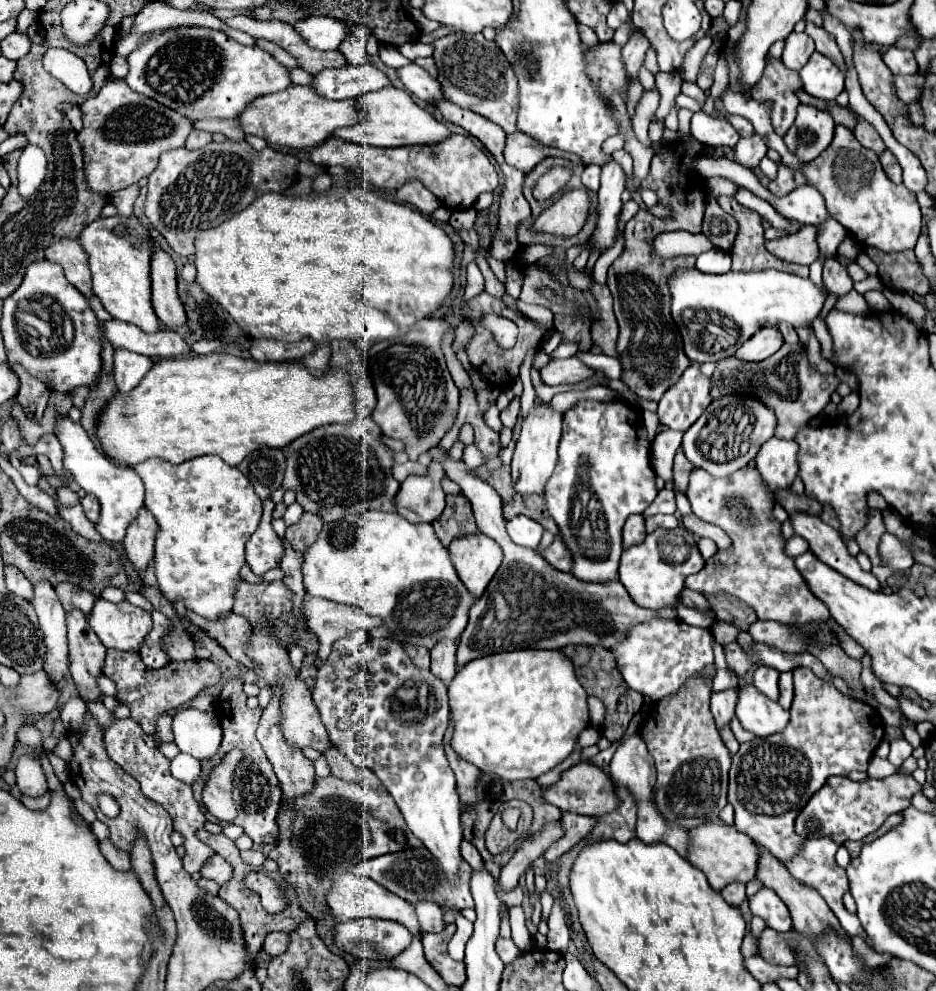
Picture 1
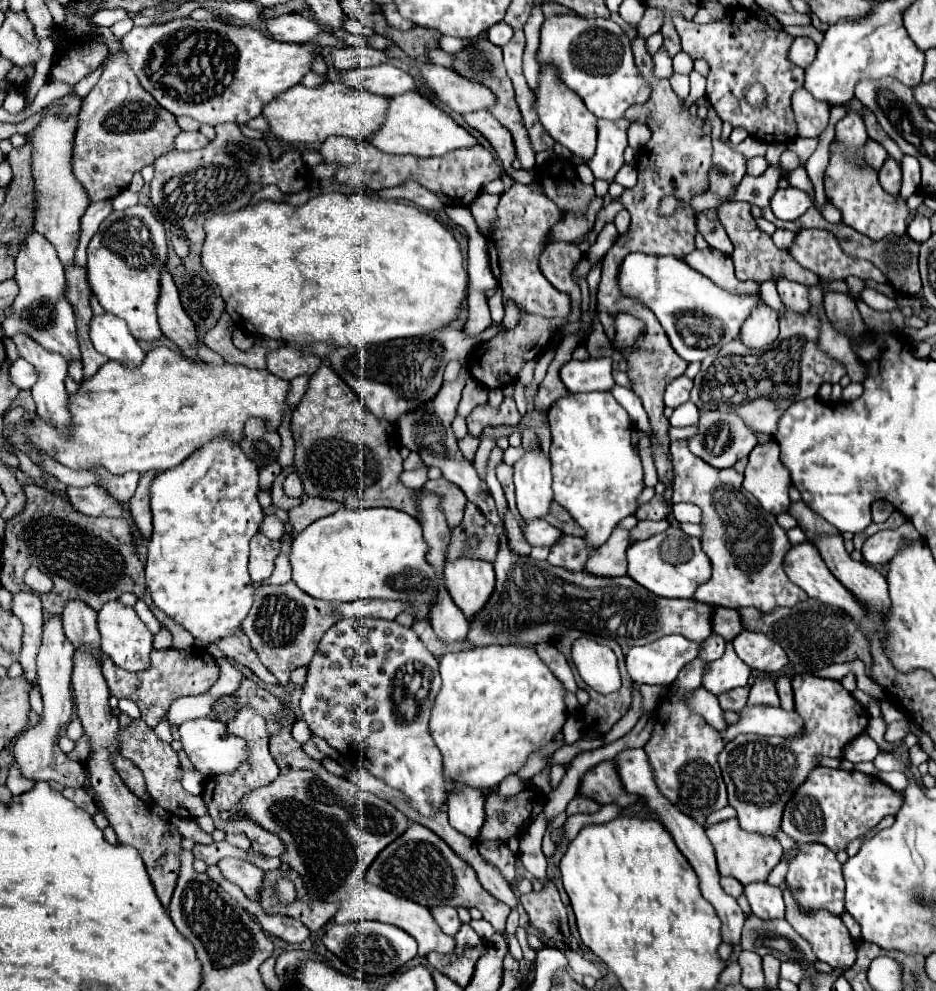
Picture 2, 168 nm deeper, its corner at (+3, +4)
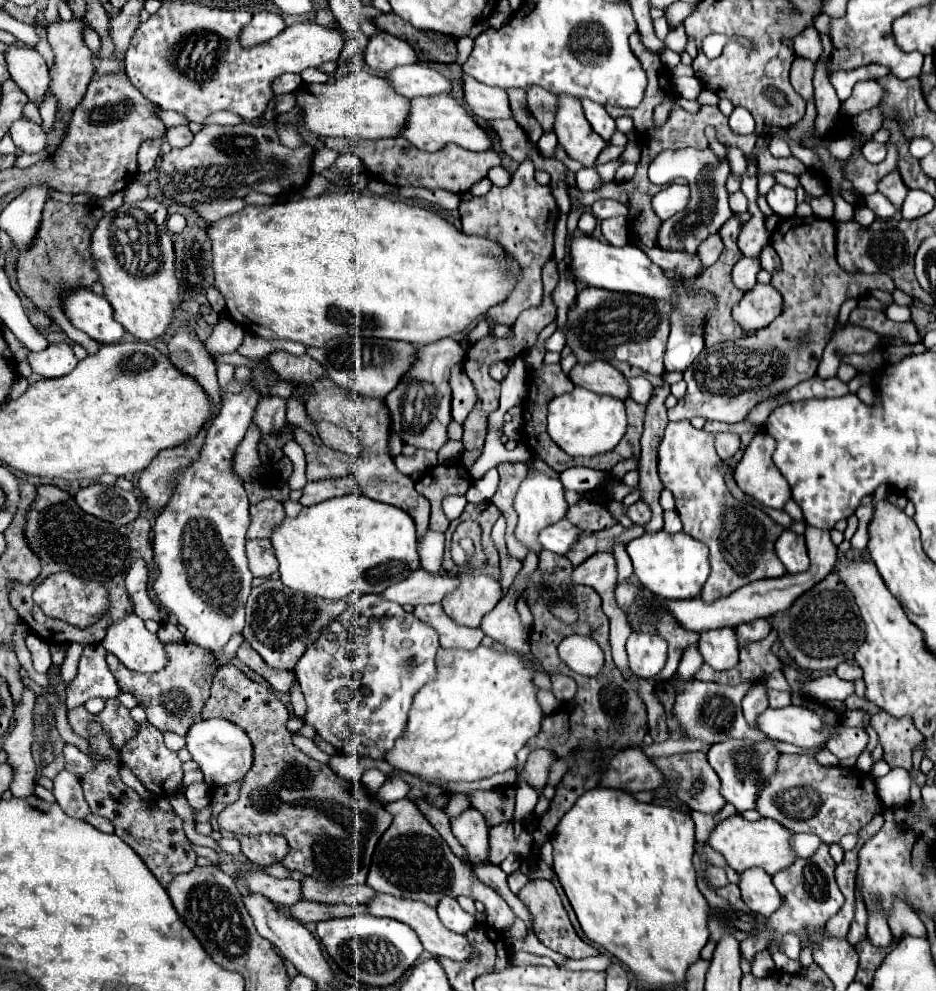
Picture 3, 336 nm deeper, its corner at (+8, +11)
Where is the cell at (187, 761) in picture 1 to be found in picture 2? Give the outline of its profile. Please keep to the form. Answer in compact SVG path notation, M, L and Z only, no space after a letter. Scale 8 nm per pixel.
M183 771L183 787L191 795L201 795L203 781L205 781L205 777L199 771Z

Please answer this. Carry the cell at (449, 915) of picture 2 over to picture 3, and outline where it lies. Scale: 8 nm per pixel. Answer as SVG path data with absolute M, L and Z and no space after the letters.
M444 896L438 904L438 916L442 920L442 924L452 930L452 932L468 932L468 928L472 928L476 924L474 916L470 916L468 912L464 912L460 908L460 904L454 898Z

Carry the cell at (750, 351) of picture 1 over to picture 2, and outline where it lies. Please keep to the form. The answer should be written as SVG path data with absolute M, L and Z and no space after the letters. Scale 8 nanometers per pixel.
M759 303L741 325L739 339L747 347L763 347L775 341L779 333L779 315L765 303Z

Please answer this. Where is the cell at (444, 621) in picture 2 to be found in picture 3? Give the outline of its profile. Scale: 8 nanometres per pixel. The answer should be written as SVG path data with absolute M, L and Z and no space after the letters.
M428 530L418 542L420 566L430 574L438 574L442 566L442 554L444 554L444 534Z

